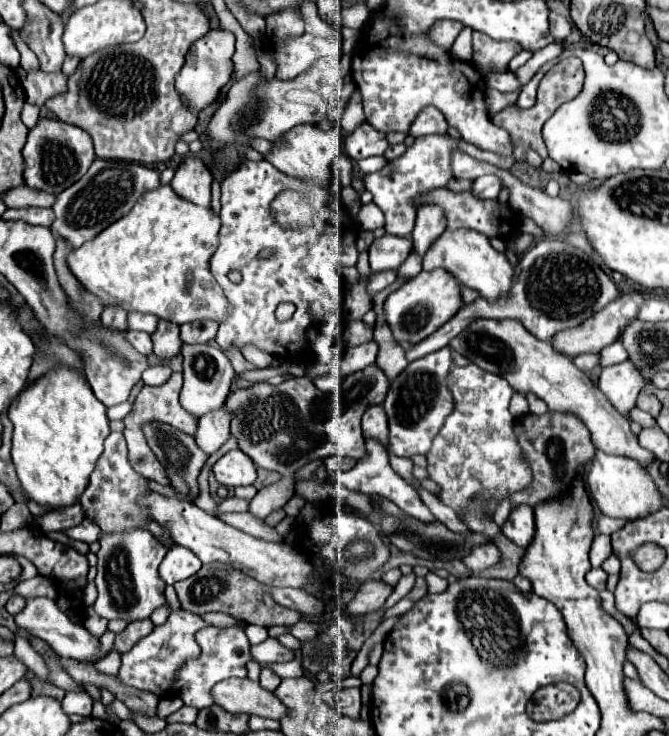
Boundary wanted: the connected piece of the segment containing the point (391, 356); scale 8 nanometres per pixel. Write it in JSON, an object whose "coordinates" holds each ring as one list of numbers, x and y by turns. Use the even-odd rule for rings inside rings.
{"coordinates":[[397,278,392,285,377,293,373,299,373,310,376,314,373,341,379,346,375,363,385,371,390,381,393,381,407,367,408,361,405,358,405,351,394,340,392,332,386,323,383,304,392,291,399,289,406,282,407,280,405,279]]}

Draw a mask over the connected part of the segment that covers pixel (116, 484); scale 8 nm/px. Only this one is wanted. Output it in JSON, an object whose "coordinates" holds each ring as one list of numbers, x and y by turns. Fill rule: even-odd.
{"coordinates":[[111,431,105,439,105,449,91,473,89,487,81,495,81,503,83,503,83,509,87,511,87,517,93,517,99,523,103,533,109,533,109,531,115,533,121,529,139,529,141,525,151,521,149,517,145,517,145,511,137,505,137,497,147,491,149,489,145,485,145,479,139,473,133,473,133,469,129,469,123,433]]}

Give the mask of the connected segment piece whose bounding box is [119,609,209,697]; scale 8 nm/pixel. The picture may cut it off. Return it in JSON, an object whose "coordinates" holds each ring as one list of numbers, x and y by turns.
{"coordinates":[[183,609,171,611,171,615,167,617,167,621,163,625,157,625,129,653,121,655,123,663,121,663,121,669,119,669,119,679,125,685,151,691,157,697,165,697,171,691,173,673,179,669,179,665,185,663,185,659,199,655,201,649,195,645,195,633,203,627,209,627,209,623,201,615,189,613,189,611,183,611]]}

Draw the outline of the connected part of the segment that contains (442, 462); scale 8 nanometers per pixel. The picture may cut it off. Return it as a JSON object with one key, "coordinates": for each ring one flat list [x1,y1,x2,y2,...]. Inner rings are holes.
{"coordinates":[[473,363,455,367,449,373,449,389,455,397,455,411,447,417,427,453,429,479,441,487,439,497,453,511,463,511,467,501,477,495,487,501,487,513,491,515,503,497,525,489,531,481,531,469,525,465,513,433,515,419,509,413,509,401,515,391,503,377,487,373]]}

